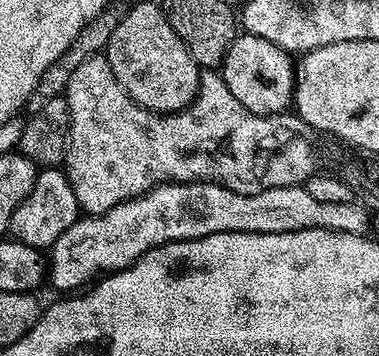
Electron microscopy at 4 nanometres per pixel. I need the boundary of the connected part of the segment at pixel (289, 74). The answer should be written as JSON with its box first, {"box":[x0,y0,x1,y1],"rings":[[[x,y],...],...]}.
{"box":[221,33,296,116],"rings":[[[242,33],[228,48],[221,73],[228,91],[251,113],[260,116],[280,115],[292,105],[293,89],[296,87],[295,64],[290,53],[275,46],[258,35]]]}

